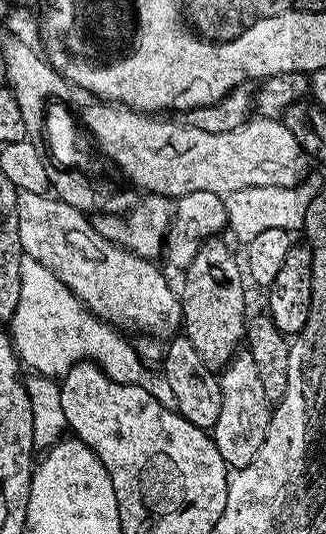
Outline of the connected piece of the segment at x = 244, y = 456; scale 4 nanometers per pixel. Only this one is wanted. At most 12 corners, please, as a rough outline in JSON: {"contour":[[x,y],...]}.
{"contour":[[250,351],[223,366],[213,430],[224,465],[265,443],[273,402]]}

